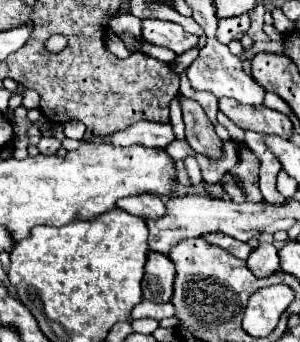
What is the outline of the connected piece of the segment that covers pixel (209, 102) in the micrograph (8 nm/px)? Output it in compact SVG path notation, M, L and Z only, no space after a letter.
M182 71L182 75L180 75L180 93L182 93L184 97L188 97L188 99L193 99L198 102L213 125L218 123L218 99L207 91L194 91L192 85L188 85L186 71Z

